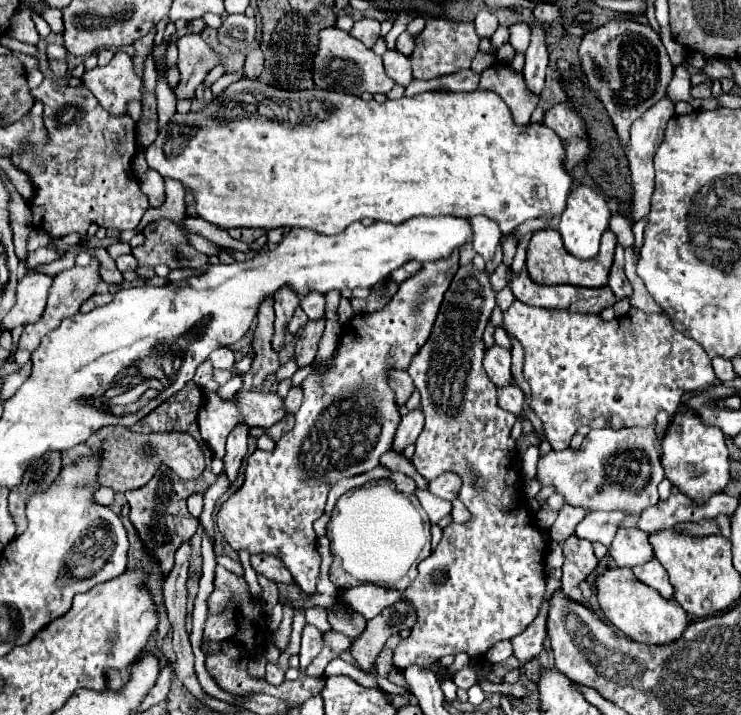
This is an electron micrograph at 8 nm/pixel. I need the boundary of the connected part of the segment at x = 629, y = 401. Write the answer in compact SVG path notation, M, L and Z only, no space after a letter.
M514 300L510 308L504 310L502 328L506 330L508 338L518 340L524 348L522 372L524 380L530 384L532 410L542 420L544 434L554 450L566 450L580 426L612 430L626 426L652 426L656 424L660 410L674 414L680 406L680 398L686 392L706 390L716 382L714 368L704 348L676 332L666 312L646 314L632 306L628 314L614 320L604 320L600 314L538 308Z

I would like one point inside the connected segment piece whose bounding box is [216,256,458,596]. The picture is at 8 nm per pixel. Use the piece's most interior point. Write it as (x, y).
(347, 421)

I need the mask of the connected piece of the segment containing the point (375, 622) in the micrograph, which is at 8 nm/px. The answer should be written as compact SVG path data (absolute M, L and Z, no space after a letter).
M398 600L396 604L384 608L376 618L368 620L366 632L352 644L352 656L364 670L374 668L374 660L382 650L384 642L404 628L412 628L416 624L416 610L408 600Z

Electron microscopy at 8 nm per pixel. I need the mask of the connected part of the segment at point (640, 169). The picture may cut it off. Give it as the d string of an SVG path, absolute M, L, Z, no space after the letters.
M664 96L650 110L646 110L644 116L640 116L640 120L636 120L630 128L628 162L630 162L630 174L632 174L632 186L634 186L634 210L632 210L634 222L640 220L642 216L646 216L650 210L650 196L654 192L654 162L652 162L652 158L656 154L656 148L664 140L664 130L666 130L666 124L672 116L674 116L674 102L668 96Z

